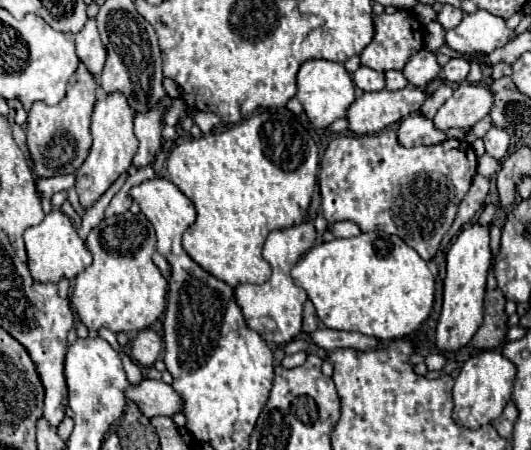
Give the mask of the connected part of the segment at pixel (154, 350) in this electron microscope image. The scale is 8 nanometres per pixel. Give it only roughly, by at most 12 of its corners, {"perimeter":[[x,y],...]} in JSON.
{"perimeter":[[154,327],[138,331],[130,341],[130,357],[152,367],[164,351]]}

